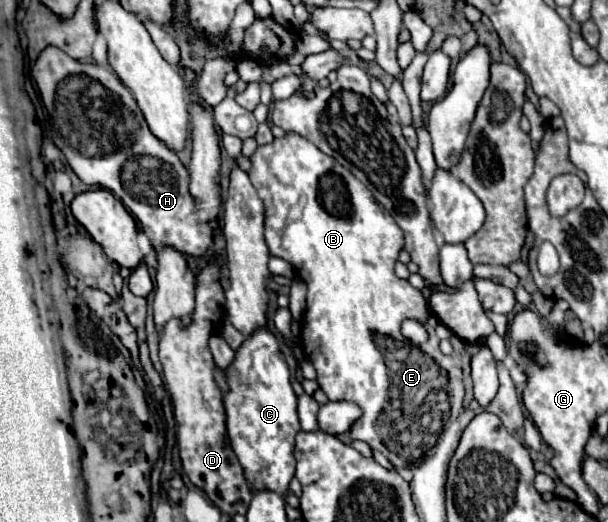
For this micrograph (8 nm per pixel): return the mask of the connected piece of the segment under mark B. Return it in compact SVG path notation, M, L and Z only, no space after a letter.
M289 131L283 137L273 139L273 143L257 147L249 161L249 179L265 203L265 241L269 245L269 251L271 255L291 263L297 271L297 277L307 285L307 309L303 315L301 345L305 355L317 369L317 381L331 401L353 401L363 409L363 417L353 423L349 435L389 455L375 427L391 385L383 355L371 339L375 331L405 341L405 337L401 335L403 319L423 317L429 341L421 343L421 351L431 355L435 363L439 363L439 367L447 371L449 383L463 383L457 359L447 357L439 351L439 339L435 335L435 329L427 325L429 307L425 297L419 289L411 287L409 281L399 279L393 271L397 255L403 249L403 231L399 229L395 219L391 219L387 211L379 207L371 191L363 183L359 183L359 179L355 179L355 175L351 175L333 157L321 153L311 141L303 139L297 133Z

